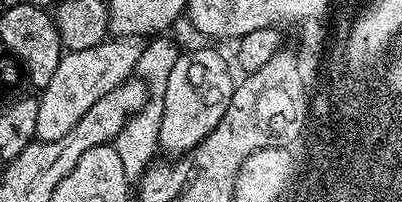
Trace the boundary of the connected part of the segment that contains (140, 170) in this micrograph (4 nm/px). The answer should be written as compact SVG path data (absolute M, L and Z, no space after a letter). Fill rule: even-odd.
M153 37L145 43L145 52L142 53L137 62L136 74L140 76L146 87L149 88L150 99L127 121L125 128L117 134L112 142L112 147L119 153L123 161L123 173L127 173L130 181L140 180L151 164L158 158L160 144L160 125L164 115L165 90L167 89L168 78L175 61L179 56L179 49L173 43L168 43L165 37Z

